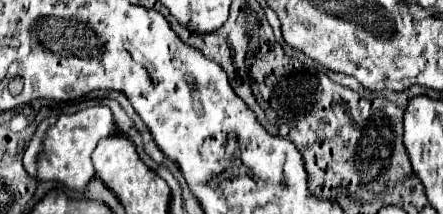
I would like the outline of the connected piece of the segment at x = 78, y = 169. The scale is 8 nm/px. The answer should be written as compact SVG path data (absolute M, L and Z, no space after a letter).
M94 105L72 115L60 115L52 125L38 125L24 151L24 169L30 177L38 181L60 181L74 191L84 191L90 179L94 177L92 151L102 137L114 133L114 119L106 105Z

